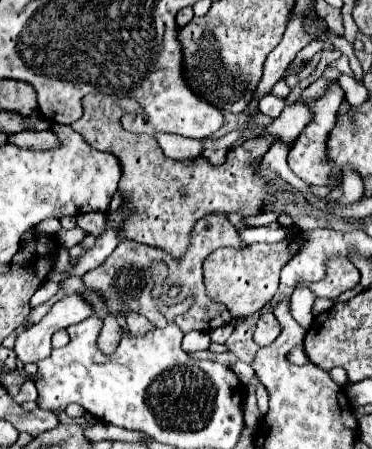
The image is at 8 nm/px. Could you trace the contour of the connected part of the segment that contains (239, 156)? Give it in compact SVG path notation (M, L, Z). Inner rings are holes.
M91 94L83 98L83 108L85 112L77 122L73 122L73 130L79 132L95 150L111 152L113 156L117 156L121 164L123 172L119 190L127 196L125 206L135 208L123 228L125 238L129 240L161 248L173 258L181 258L189 248L191 230L199 218L207 214L261 214L267 204L273 204L273 196L279 198L279 192L285 194L285 190L279 190L273 178L263 178L255 170L255 164L279 138L275 134L261 132L259 136L233 146L223 166L213 166L201 156L179 162L163 154L155 136L137 136L121 128L120 117L123 114L117 114L113 110L123 108L125 112L141 112L141 107L133 98L123 97L121 94ZM95 108L101 108L97 116Z

